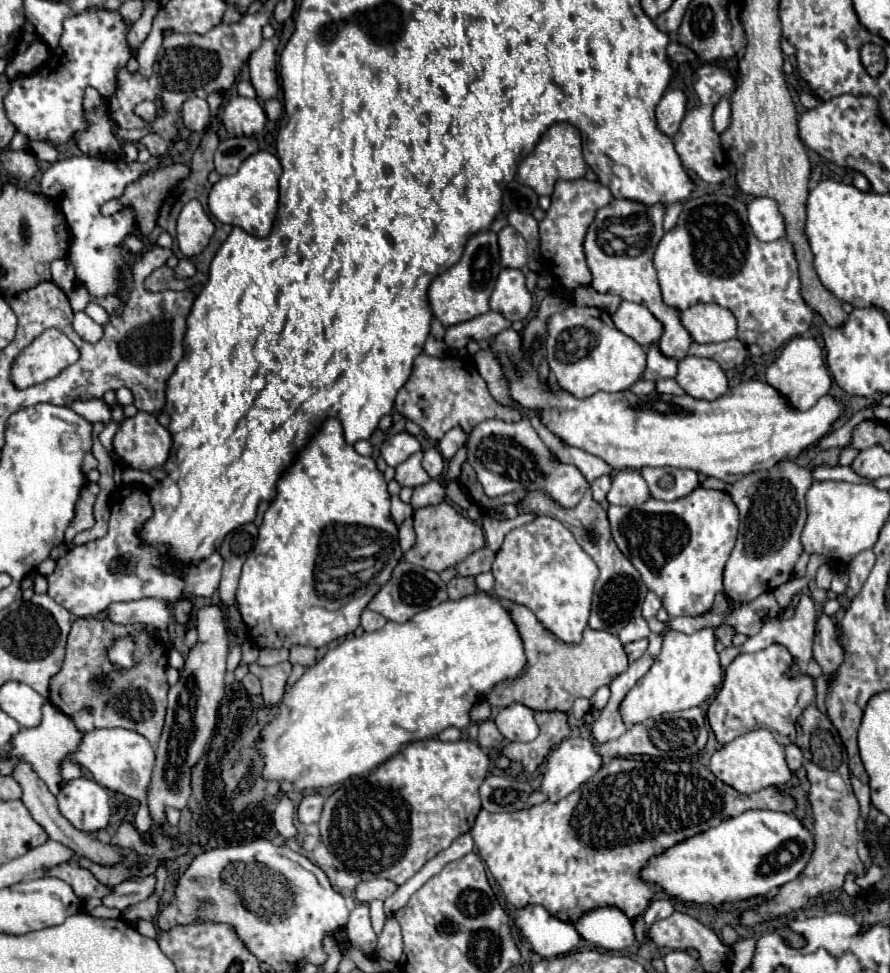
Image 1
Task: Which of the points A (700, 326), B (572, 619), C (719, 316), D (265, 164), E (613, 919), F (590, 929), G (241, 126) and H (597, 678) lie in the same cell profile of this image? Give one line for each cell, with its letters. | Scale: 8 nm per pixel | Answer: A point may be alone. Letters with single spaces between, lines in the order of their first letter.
A C
B
D
E F
G
H

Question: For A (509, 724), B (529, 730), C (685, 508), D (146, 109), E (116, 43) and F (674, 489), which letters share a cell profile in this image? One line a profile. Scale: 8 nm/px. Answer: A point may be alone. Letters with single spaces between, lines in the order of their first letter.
A B
C
D
E
F

